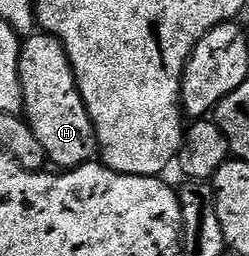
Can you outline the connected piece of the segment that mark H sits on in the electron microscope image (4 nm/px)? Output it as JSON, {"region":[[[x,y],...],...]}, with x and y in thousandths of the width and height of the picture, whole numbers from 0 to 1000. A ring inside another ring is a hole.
{"region":[[[165,117],[133,141],[108,141],[80,172],[80,336],[96,352],[96,465],[120,488],[129,523],[145,523],[145,555],[177,570],[185,621],[205,645],[249,664],[313,656],[325,641],[357,641],[382,621],[394,539],[378,523],[378,480],[337,414],[337,383],[313,348],[313,313],[265,219],[257,180],[221,141]]]}

